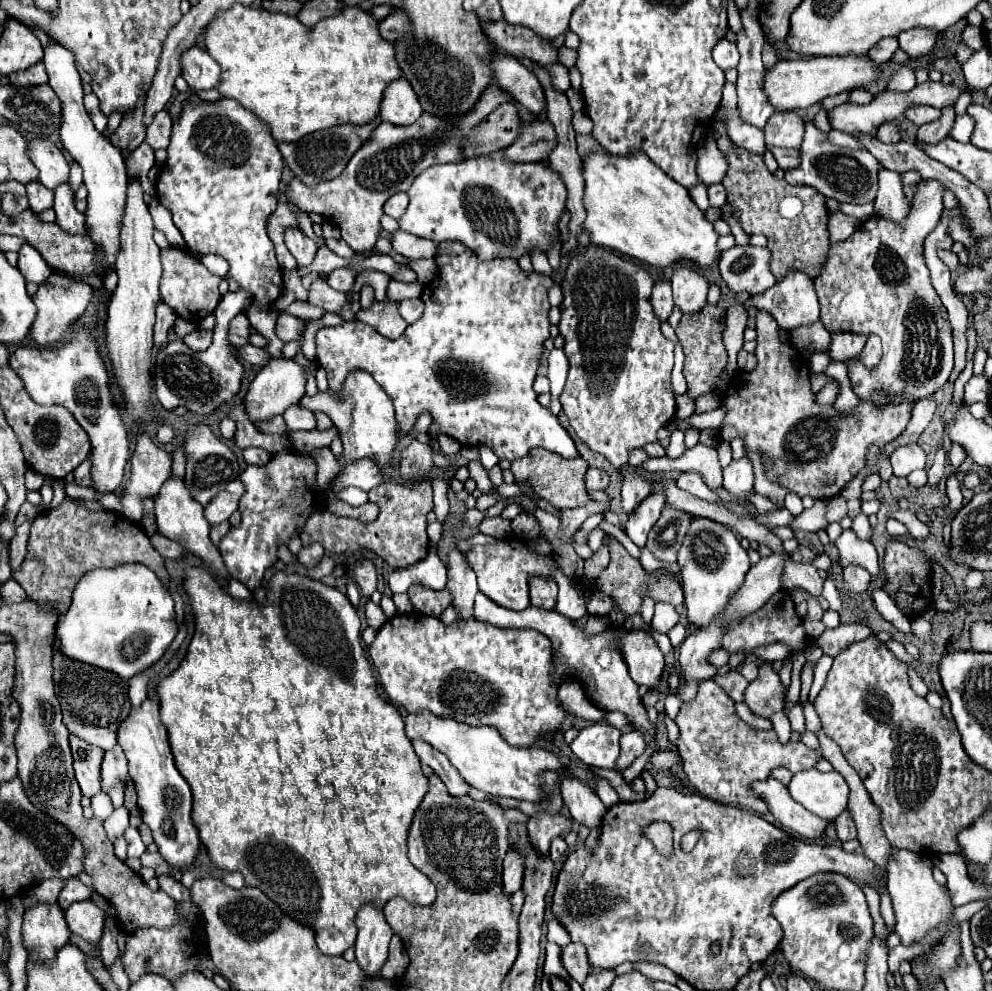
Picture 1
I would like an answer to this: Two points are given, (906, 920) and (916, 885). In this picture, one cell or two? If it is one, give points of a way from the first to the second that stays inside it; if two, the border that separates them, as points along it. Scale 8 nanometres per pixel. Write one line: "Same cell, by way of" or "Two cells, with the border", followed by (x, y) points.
Same cell, by way of (913, 903)

